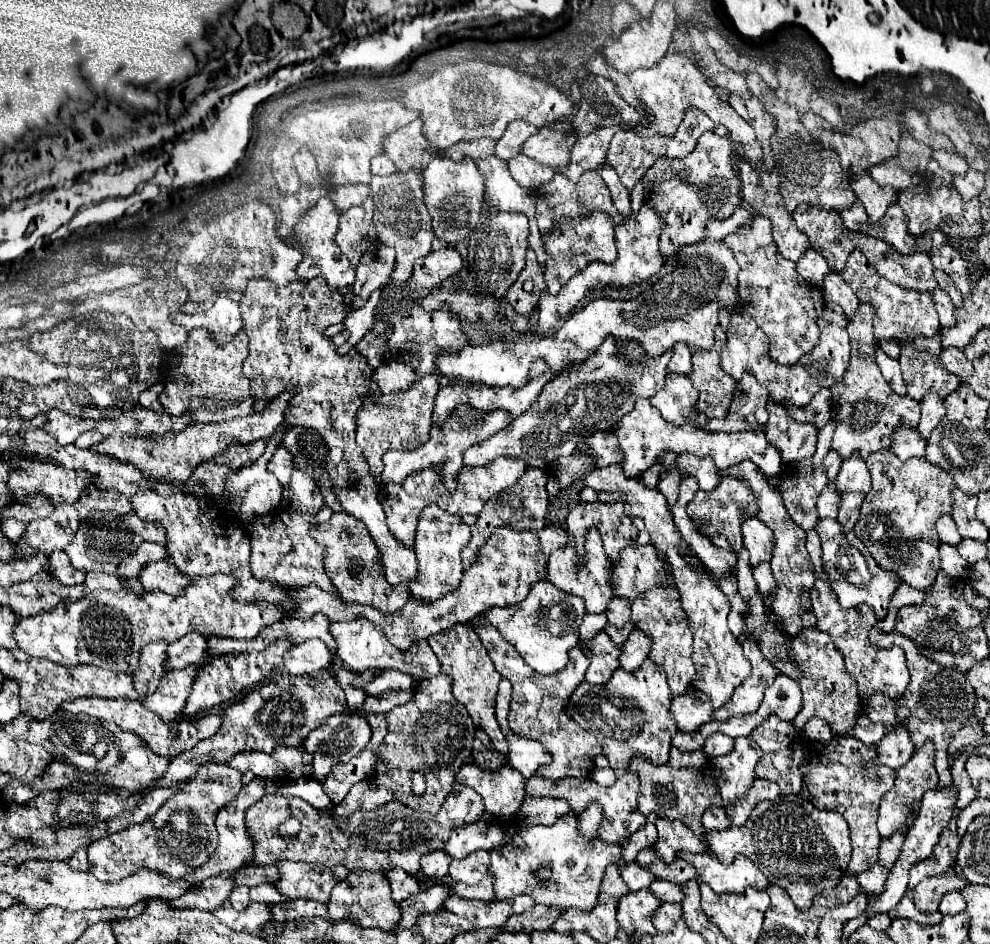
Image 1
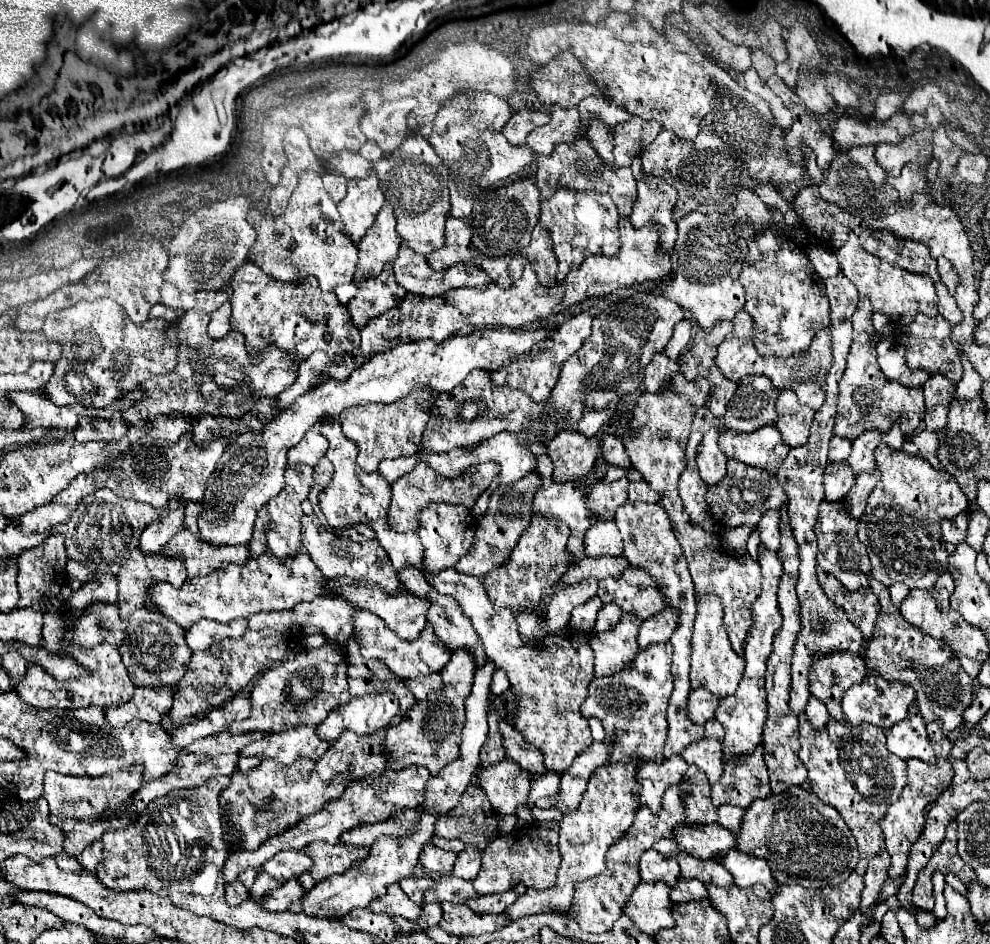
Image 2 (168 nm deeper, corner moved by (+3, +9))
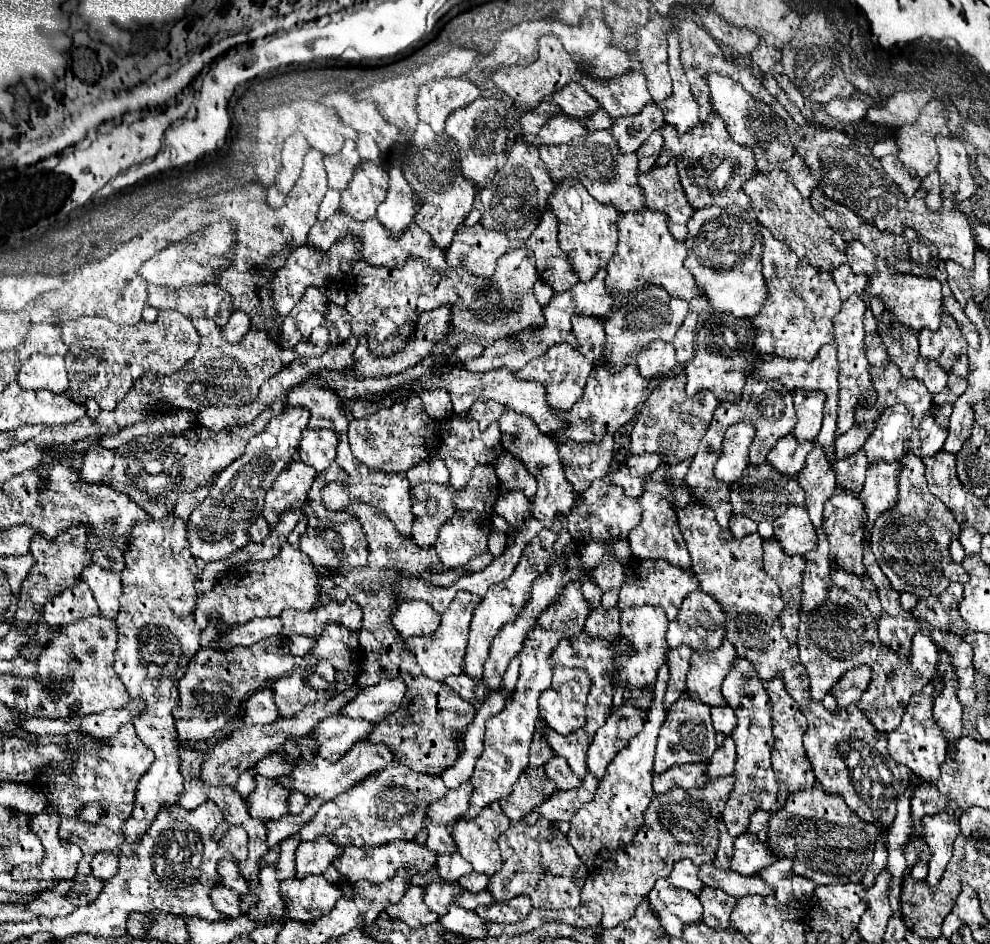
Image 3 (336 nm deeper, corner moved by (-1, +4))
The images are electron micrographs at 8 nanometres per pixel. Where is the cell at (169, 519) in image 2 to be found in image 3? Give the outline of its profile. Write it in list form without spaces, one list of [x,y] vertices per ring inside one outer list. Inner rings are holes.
[[[202,487],[202,489],[196,489],[194,493],[182,493],[182,497],[178,497],[178,503],[176,503],[176,509],[174,509],[174,517],[178,517],[184,523],[188,523],[192,511],[198,507],[198,503],[208,497],[208,489],[210,487]]]

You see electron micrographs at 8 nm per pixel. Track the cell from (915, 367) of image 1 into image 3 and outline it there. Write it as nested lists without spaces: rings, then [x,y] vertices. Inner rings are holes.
[[[942,313],[942,325],[938,331],[920,331],[918,333],[920,355],[934,359],[946,373],[954,373],[956,377],[968,375],[968,343],[962,337],[956,321]]]

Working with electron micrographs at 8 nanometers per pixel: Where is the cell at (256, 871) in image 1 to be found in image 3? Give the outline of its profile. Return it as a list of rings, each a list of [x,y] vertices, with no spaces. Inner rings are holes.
[[[318,837],[318,841],[308,841],[298,845],[296,849],[296,879],[306,875],[322,875],[334,857],[338,857],[342,849],[326,837]]]

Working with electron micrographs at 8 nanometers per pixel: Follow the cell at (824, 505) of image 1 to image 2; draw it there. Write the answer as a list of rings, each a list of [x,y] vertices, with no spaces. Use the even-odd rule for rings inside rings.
[[[830,462],[824,470],[824,488],[826,488],[826,500],[844,500],[854,484],[854,472],[846,462]]]

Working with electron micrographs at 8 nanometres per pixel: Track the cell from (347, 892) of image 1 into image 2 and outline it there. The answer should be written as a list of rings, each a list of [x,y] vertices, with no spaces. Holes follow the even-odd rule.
[[[392,884],[386,896],[374,899],[368,908],[372,912],[386,912],[390,916],[402,916],[406,920],[418,920],[418,916],[422,916],[422,906],[414,904],[398,884]]]

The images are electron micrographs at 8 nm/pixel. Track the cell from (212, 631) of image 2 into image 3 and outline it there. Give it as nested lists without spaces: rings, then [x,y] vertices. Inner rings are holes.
[[[268,617],[268,619],[252,619],[244,625],[238,625],[234,629],[230,629],[228,633],[222,633],[220,637],[220,645],[222,649],[230,649],[234,645],[254,645],[260,639],[272,637],[282,633],[282,623],[278,617]]]

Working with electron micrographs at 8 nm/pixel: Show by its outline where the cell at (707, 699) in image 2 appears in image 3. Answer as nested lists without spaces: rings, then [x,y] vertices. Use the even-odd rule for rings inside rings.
[[[730,705],[726,707],[712,707],[712,725],[716,731],[730,735],[734,725],[736,725],[736,717],[734,717],[734,709],[730,709]]]

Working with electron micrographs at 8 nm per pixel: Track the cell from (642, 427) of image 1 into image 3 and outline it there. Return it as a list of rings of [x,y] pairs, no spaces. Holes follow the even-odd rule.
[[[788,433],[770,449],[770,453],[766,455],[766,463],[772,465],[772,469],[776,469],[778,473],[794,475],[798,473],[798,469],[802,469],[806,453],[810,449],[812,449],[812,443],[798,445],[798,441],[794,441],[794,435]]]

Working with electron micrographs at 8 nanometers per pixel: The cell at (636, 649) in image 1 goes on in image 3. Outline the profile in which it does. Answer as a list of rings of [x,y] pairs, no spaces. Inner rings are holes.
[[[690,593],[682,607],[680,615],[668,625],[666,641],[670,649],[678,645],[688,645],[692,649],[716,649],[724,639],[724,617],[716,601],[702,593]]]

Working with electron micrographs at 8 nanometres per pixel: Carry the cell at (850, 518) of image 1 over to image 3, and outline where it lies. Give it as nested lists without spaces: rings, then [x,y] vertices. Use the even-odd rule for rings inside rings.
[[[898,461],[870,465],[866,471],[866,483],[860,493],[860,501],[868,513],[872,525],[880,513],[896,505],[896,483],[898,483]]]

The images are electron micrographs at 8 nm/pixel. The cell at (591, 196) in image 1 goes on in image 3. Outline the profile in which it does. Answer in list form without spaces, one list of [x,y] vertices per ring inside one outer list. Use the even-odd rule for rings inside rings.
[[[608,129],[604,131],[594,131],[584,135],[584,143],[564,143],[564,145],[542,145],[540,147],[540,159],[546,163],[548,173],[554,183],[560,183],[564,175],[582,175],[582,185],[592,193],[594,199],[614,205],[620,213],[634,211],[638,213],[644,209],[642,193],[638,189],[638,159],[634,153],[624,155],[612,133]]]

